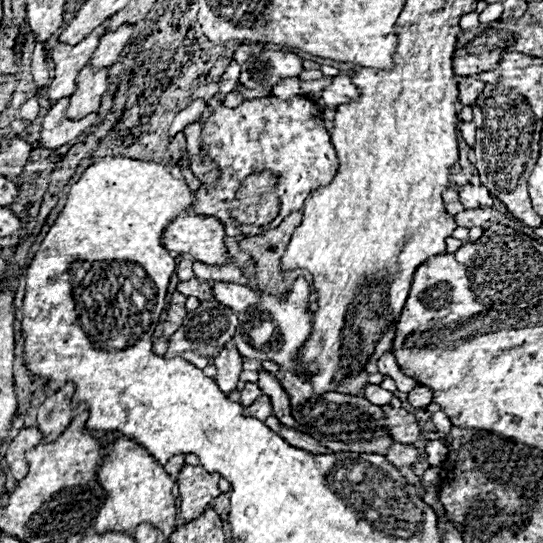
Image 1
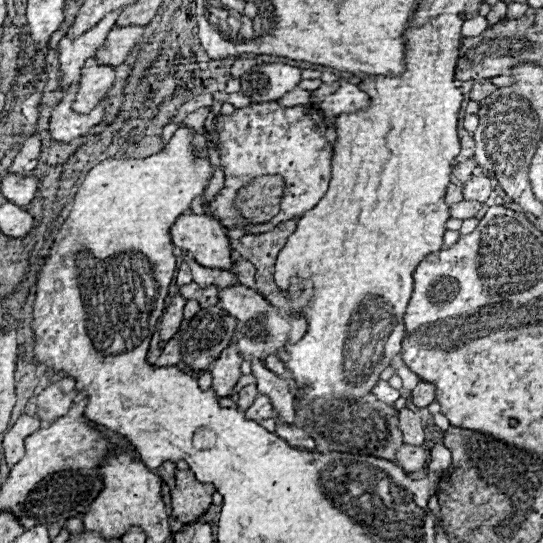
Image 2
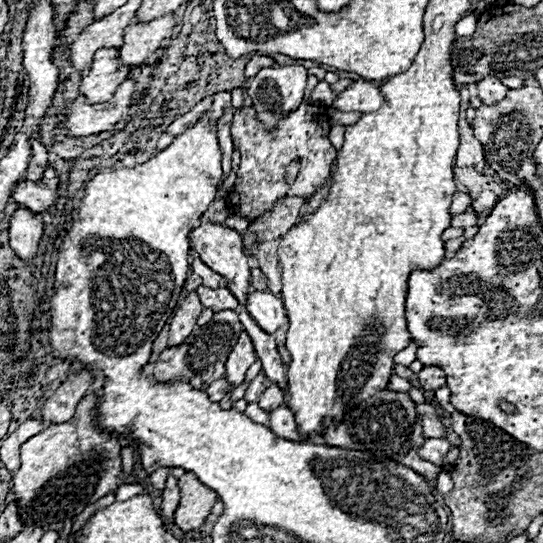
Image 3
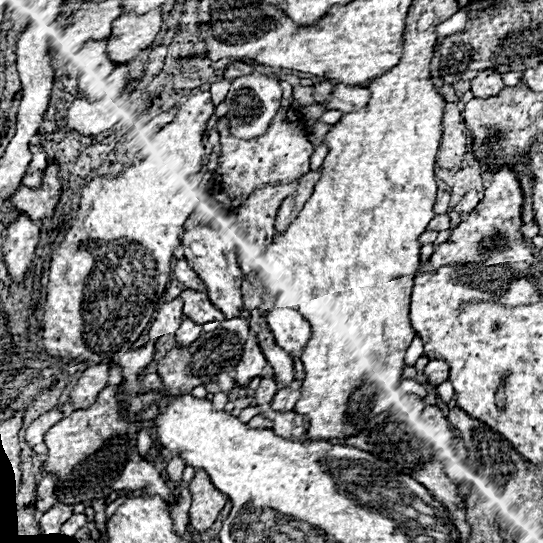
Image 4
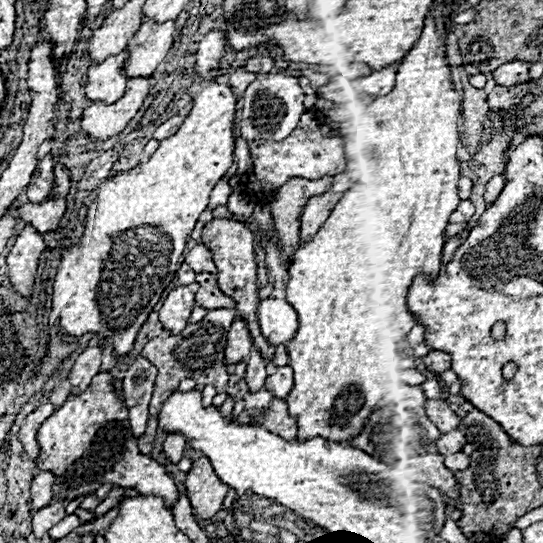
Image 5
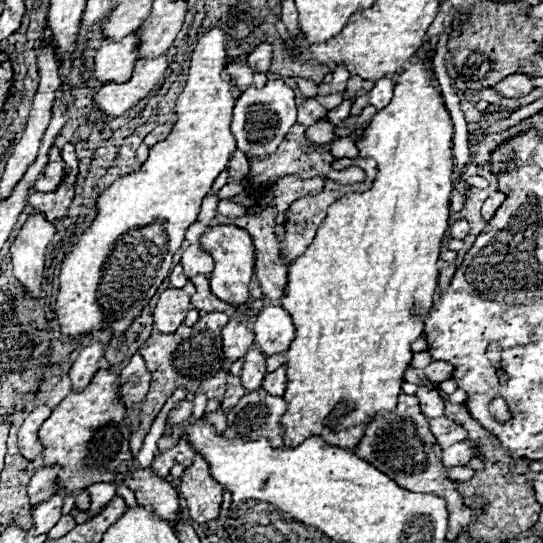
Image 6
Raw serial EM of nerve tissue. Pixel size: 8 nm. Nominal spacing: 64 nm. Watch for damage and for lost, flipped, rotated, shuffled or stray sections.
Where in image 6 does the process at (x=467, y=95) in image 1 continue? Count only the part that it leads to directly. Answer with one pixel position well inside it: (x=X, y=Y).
(x=516, y=86)

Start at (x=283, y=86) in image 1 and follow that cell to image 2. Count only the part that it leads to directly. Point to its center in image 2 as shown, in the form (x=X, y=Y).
(x=297, y=98)

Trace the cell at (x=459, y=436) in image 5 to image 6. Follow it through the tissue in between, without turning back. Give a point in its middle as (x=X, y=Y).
(x=459, y=455)

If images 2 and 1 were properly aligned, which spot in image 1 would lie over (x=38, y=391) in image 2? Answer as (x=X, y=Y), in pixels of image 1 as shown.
(x=39, y=397)

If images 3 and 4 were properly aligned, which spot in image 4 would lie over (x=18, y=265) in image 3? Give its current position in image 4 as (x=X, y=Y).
(x=8, y=271)

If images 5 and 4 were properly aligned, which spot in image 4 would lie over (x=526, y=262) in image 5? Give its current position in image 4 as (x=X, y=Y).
(x=524, y=268)

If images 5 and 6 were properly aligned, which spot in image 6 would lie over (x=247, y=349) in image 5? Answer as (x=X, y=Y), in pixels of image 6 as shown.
(x=241, y=353)

